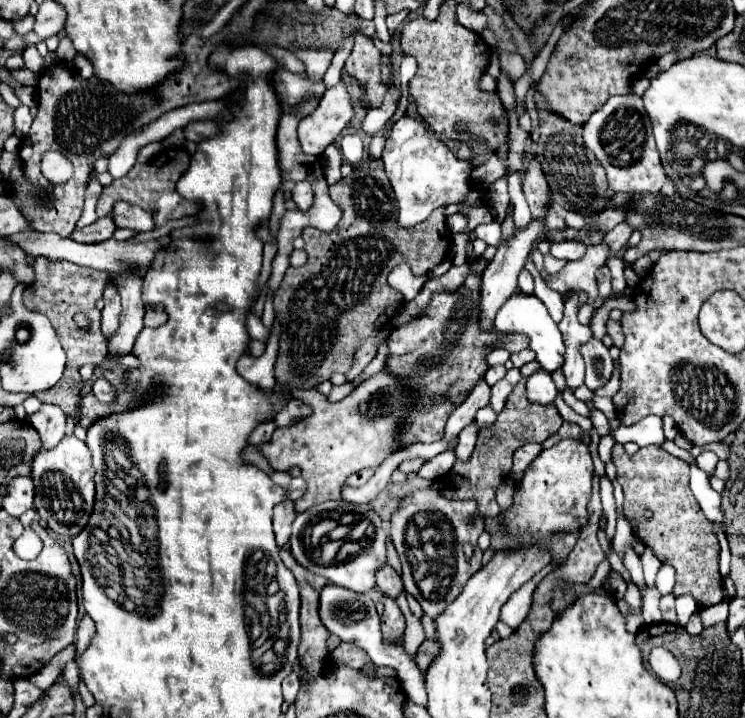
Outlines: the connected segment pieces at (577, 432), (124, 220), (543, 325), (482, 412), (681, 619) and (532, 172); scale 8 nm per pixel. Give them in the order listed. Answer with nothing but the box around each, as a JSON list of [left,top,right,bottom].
[[550,423,590,447],[112,201,154,231],[496,291,564,373],[476,405,496,427],[676,597,696,625],[522,157,550,217]]

